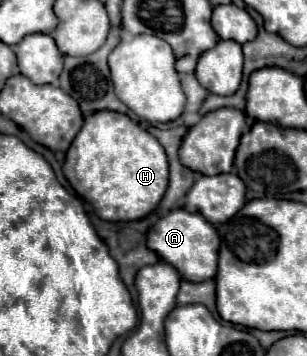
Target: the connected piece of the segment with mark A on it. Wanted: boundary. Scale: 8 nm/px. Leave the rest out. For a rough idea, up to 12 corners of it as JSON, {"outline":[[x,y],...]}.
{"outline":[[168,212],[148,248],[188,282],[216,276],[220,238],[200,214]]}

